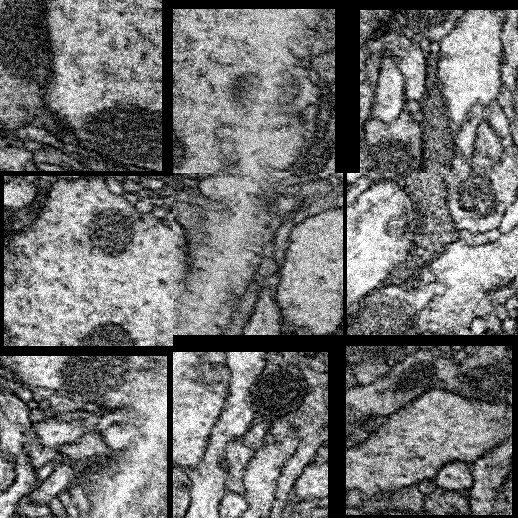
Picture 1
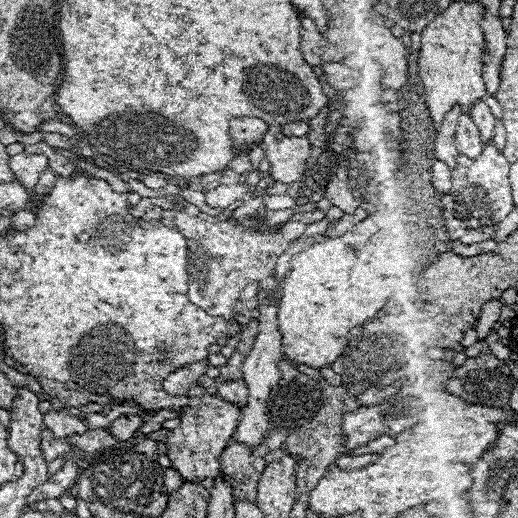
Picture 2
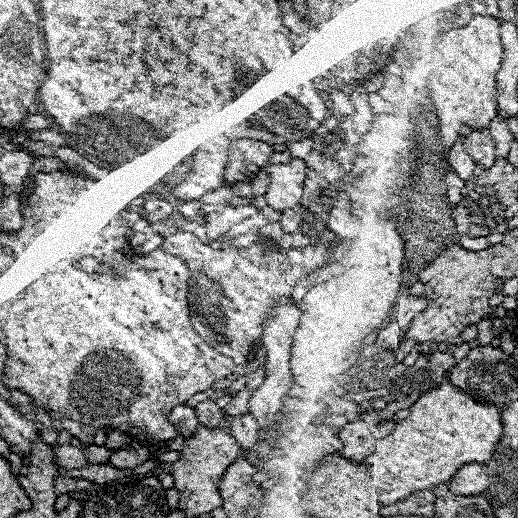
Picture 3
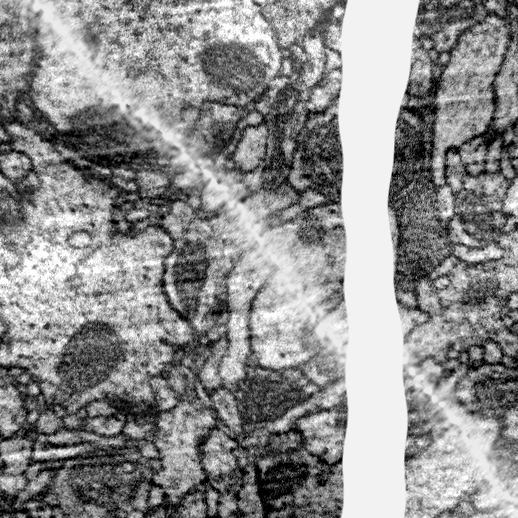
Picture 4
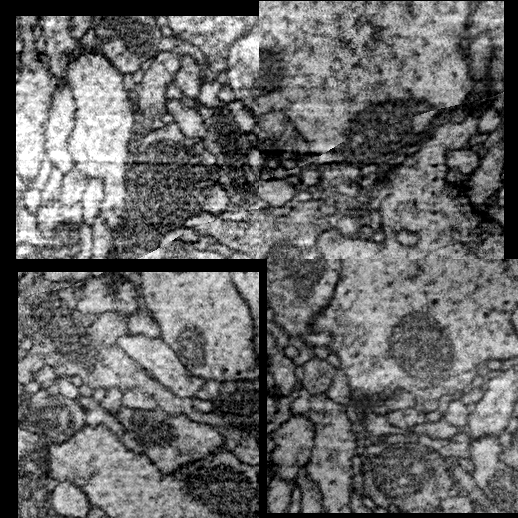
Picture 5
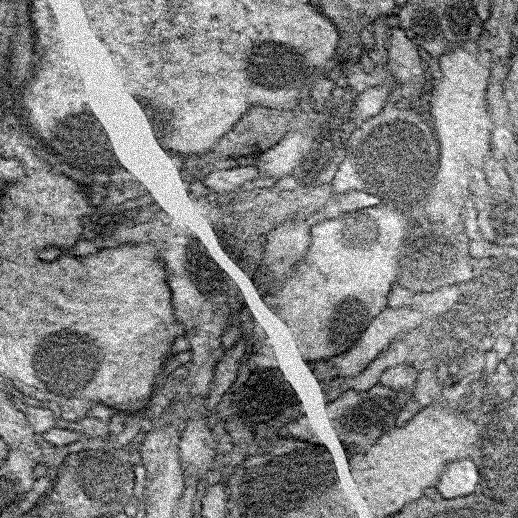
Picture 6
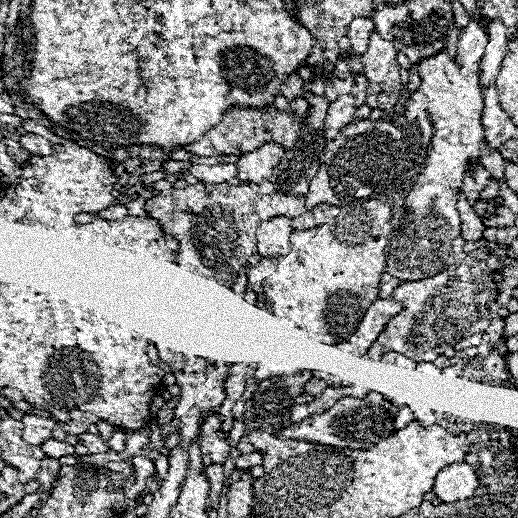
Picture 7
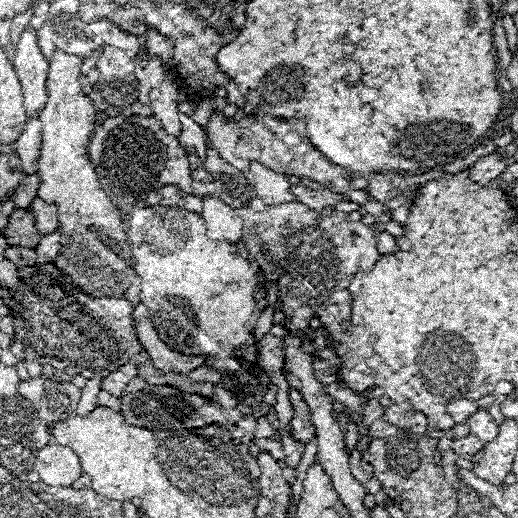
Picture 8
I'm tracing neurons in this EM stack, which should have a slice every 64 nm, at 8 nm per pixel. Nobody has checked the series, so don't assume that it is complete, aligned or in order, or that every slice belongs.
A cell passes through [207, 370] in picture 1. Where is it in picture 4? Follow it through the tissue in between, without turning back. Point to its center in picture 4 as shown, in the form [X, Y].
[224, 401]

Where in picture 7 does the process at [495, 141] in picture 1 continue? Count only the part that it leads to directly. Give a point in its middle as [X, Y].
[490, 159]

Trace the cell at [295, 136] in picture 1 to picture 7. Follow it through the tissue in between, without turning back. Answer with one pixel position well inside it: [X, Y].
[260, 166]

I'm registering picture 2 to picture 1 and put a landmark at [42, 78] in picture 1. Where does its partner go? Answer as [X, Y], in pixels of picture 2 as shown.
[57, 82]

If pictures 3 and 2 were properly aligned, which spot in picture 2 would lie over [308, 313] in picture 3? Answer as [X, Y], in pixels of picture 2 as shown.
[293, 273]

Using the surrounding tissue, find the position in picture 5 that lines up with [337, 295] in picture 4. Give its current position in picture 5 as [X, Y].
[149, 321]

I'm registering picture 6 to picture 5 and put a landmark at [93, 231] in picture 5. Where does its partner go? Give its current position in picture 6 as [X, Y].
[476, 207]

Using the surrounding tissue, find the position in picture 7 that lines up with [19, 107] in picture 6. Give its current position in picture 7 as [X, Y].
[30, 96]

